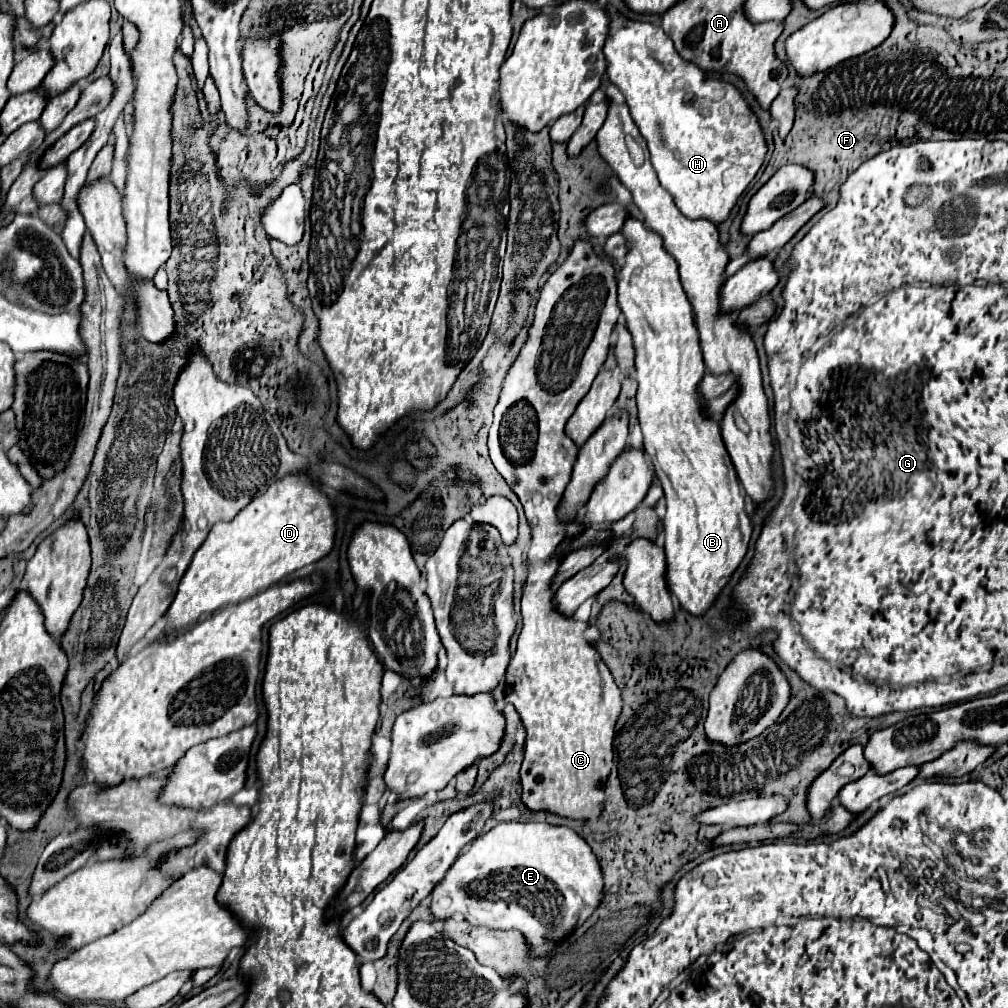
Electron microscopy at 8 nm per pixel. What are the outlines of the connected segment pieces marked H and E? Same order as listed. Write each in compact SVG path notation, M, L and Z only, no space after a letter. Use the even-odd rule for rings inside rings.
M610 13L610 19L612 33L604 45L604 55L608 61L606 73L608 79L622 91L630 115L648 143L650 159L658 173L660 185L674 197L676 207L688 219L706 219L714 225L724 223L744 189L756 177L768 151L758 117L752 113L738 87L728 81L708 77L700 67L684 61L666 33L662 47L660 25L630 21L620 13Z
M498 823L496 827L492 827L484 837L476 839L472 845L466 847L466 851L462 851L458 855L458 859L454 861L454 865L448 869L446 877L442 879L442 883L438 883L432 891L432 915L436 919L448 919L452 913L462 913L466 921L476 923L476 925L486 925L486 927L494 927L494 929L516 929L524 935L526 943L530 945L530 959L540 959L544 955L548 955L552 951L554 945L558 945L560 941L564 941L578 925L582 925L600 905L602 897L604 897L604 877L602 877L602 869L598 865L596 855L592 853L590 845L572 829L568 827L554 827L548 823Z

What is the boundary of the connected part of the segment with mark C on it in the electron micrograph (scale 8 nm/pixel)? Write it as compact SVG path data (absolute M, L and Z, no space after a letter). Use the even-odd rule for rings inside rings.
M576 239L566 261L548 277L538 293L528 339L504 377L488 437L490 459L510 489L518 495L532 533L528 549L528 577L522 595L524 627L506 673L506 695L526 727L526 747L520 769L520 801L530 811L546 811L566 819L598 819L604 813L606 793L602 787L612 771L614 727L622 711L620 689L616 687L596 647L584 637L588 623L556 613L556 603L552 599L552 579L564 561L564 557L558 557L556 549L560 549L562 541L576 539L586 531L582 515L570 523L562 521L558 515L558 505L578 455L576 443L566 435L566 423L582 397L590 391L592 381L608 357L612 345L610 335L622 313L616 297L616 271L612 261L598 257L590 241Z

